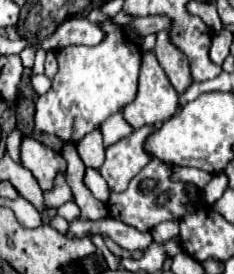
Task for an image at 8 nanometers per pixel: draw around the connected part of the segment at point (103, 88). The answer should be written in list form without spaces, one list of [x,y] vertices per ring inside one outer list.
[[[104,22],[102,28],[108,36],[98,46],[66,46],[56,50],[60,68],[52,78],[52,88],[36,102],[34,126],[40,132],[76,144],[84,134],[100,128],[106,118],[120,112],[136,98],[142,50],[112,22]]]

